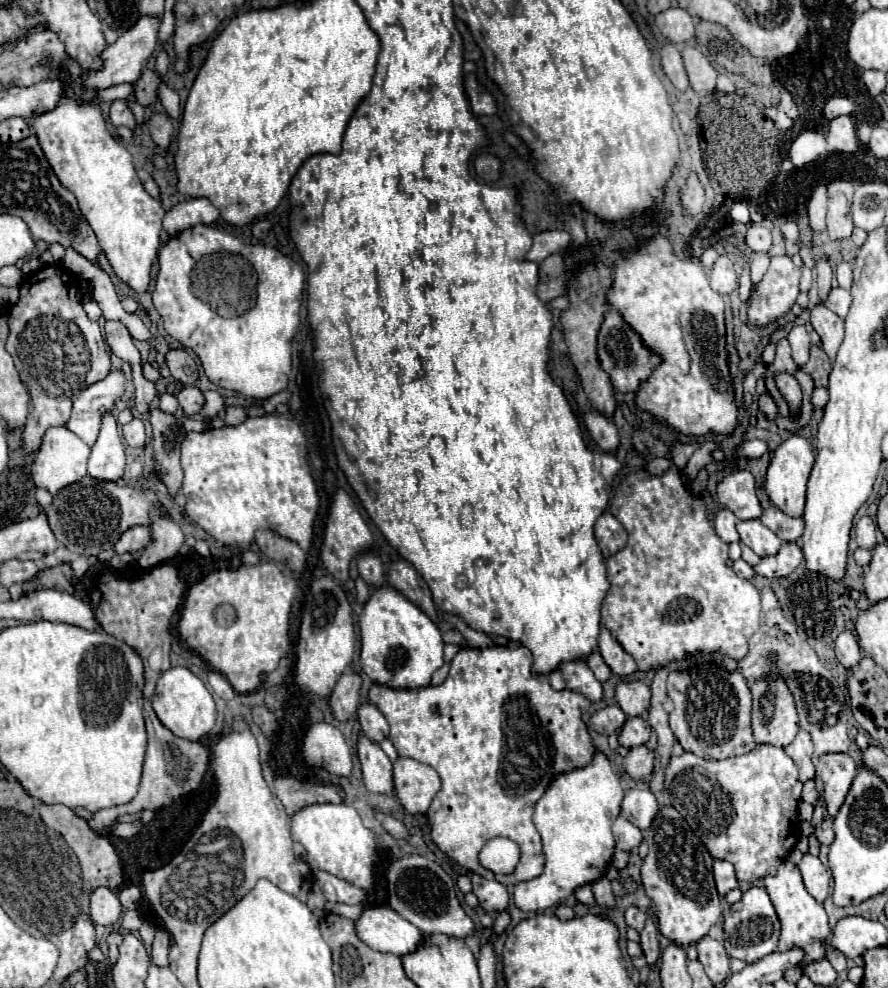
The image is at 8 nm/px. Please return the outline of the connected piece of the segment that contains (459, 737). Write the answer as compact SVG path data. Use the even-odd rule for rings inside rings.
M462 647L450 665L450 673L444 683L426 687L420 691L396 691L374 683L370 687L370 703L376 705L390 723L390 741L400 757L410 757L434 767L442 779L442 789L434 797L428 809L428 823L432 841L450 859L462 867L500 881L502 885L516 885L538 877L544 871L542 841L532 823L532 811L536 801L544 795L548 785L558 773L590 763L594 745L588 735L582 711L590 707L590 701L576 691L556 691L548 683L548 675L532 673L532 653L528 647L486 647L472 649ZM438 707L440 715L434 713ZM492 837L514 839L522 849L522 857L510 875L496 875L484 869L478 861L478 853Z

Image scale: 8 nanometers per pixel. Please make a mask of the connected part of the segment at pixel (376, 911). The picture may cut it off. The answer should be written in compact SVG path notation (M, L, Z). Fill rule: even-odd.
M390 907L366 909L356 921L356 931L374 951L392 953L398 957L414 953L428 939L426 931L412 925Z

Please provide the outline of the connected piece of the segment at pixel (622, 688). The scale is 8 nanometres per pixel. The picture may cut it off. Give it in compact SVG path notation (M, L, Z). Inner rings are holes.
M646 679L620 681L614 689L614 697L626 715L644 715L650 705L650 687Z

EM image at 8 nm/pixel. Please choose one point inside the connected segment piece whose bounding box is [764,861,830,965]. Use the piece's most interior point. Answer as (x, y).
(804, 922)

